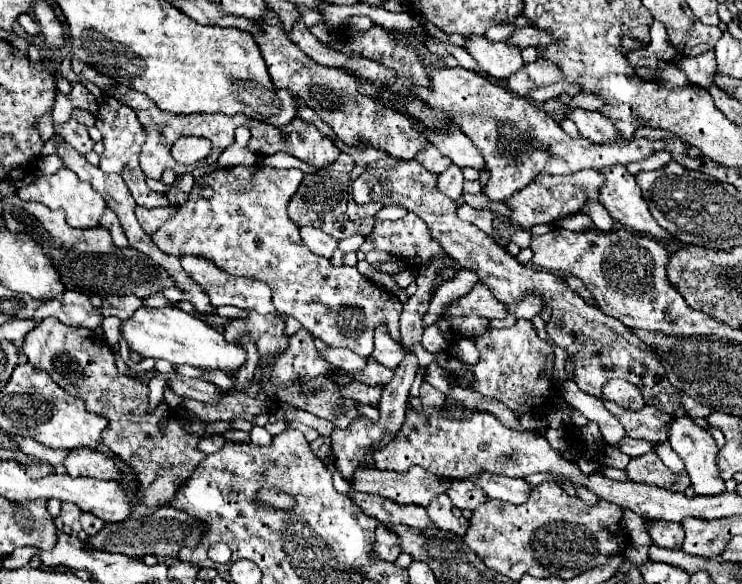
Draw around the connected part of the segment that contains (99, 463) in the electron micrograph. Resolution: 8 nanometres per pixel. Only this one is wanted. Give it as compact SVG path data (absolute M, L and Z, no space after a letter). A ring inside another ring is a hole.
M76 447L68 451L62 463L70 477L94 477L94 479L120 479L120 471L112 459L100 451L88 451L88 447Z

